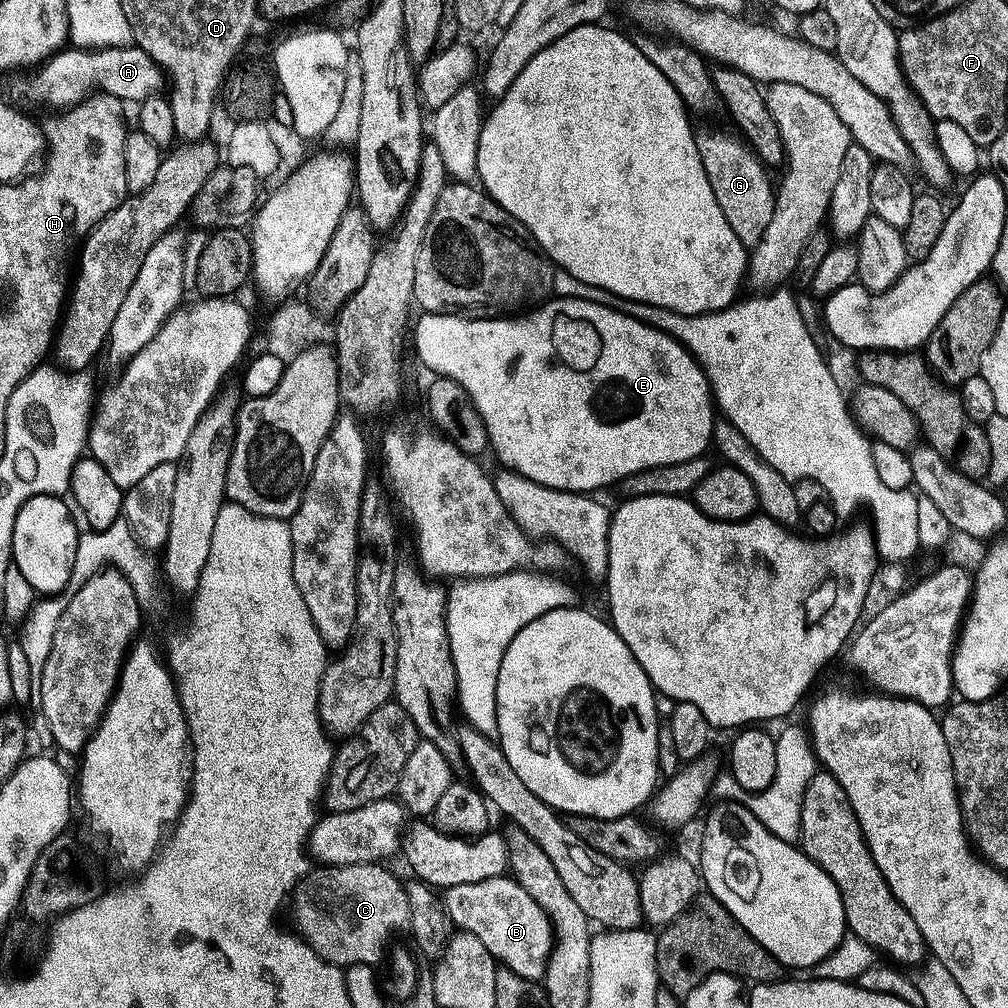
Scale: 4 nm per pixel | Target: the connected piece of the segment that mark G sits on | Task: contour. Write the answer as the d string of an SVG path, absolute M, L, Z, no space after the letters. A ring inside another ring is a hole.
M716 130L699 131L696 145L722 214L726 215L730 228L745 248L754 250L764 240L776 209L776 188L768 178L767 167L751 147L734 134Z

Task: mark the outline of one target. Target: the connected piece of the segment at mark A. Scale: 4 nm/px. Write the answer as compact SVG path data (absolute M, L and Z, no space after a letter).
M67 48L55 54L24 88L27 96L44 105L67 110L93 94L116 97L126 104L141 104L165 87L166 77L152 58L141 48L77 49Z

